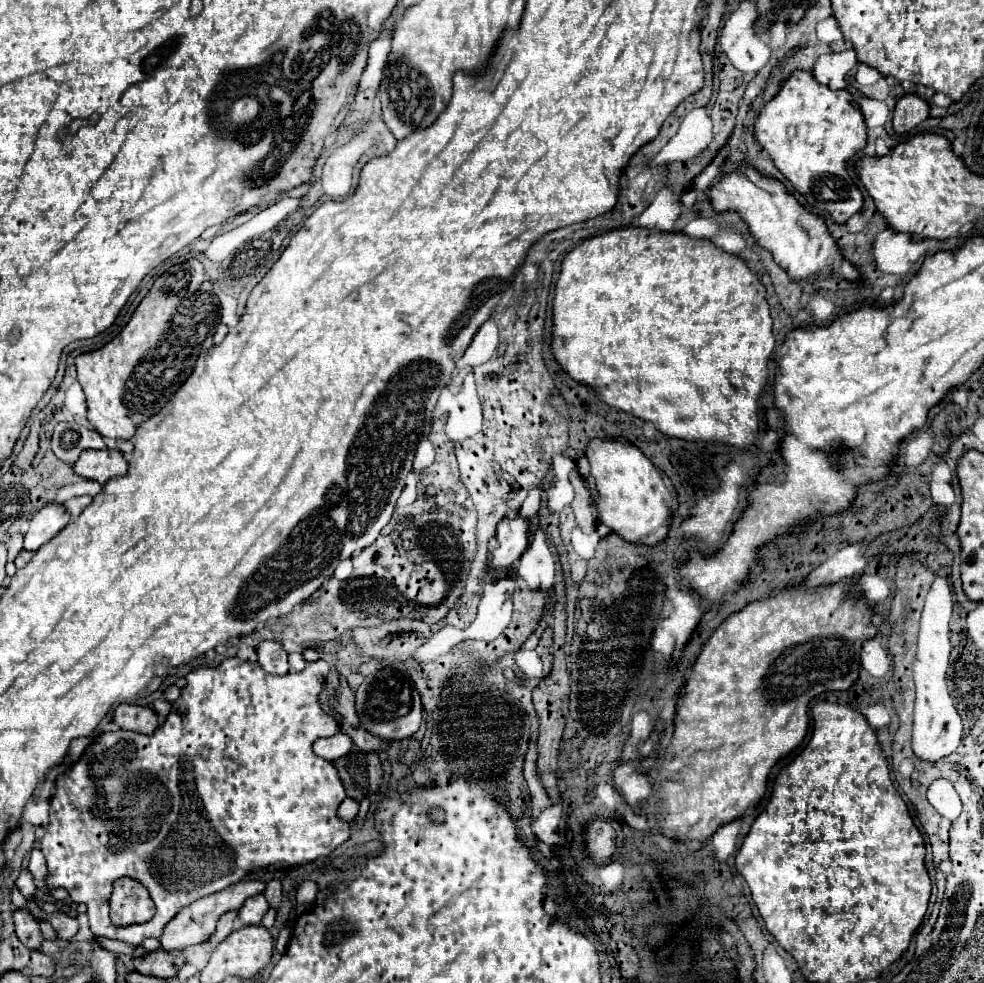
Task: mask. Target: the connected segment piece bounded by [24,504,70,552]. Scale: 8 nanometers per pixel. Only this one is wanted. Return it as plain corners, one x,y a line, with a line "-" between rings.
62,504
44,506
32,520
30,528
24,536
24,550
36,552
40,546
50,542
66,524
70,522
70,514

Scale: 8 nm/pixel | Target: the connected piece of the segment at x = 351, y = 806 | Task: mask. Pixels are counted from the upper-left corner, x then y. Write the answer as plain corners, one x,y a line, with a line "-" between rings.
344,798
344,802
342,802
340,808
338,808
338,816
340,816
344,822
352,822
352,820
356,818
356,814
358,814
358,804
352,802
350,798

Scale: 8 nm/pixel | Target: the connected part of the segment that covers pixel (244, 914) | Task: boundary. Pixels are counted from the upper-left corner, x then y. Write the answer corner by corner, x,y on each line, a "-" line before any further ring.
258,894
258,896
252,896
244,902
244,906
238,910
238,918
244,926
260,924
260,920
266,912
268,912
268,902
262,894

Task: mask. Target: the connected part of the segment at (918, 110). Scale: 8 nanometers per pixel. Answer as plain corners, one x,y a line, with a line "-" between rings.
906,94
894,108
894,132
904,134
928,118
928,102
916,94

